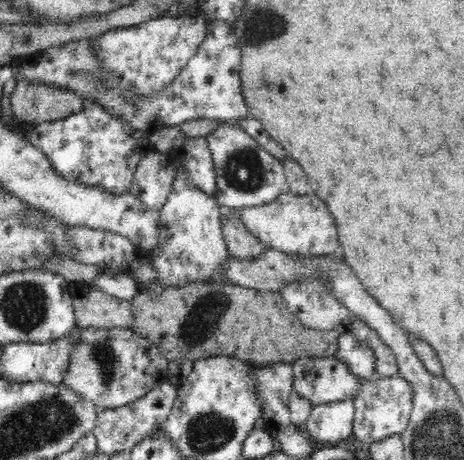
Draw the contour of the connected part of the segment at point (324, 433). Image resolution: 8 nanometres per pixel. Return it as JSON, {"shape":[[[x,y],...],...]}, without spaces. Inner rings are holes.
{"shape":[[[344,400],[337,403],[323,403],[314,406],[306,427],[316,441],[338,444],[354,434],[356,408],[354,401]]]}

